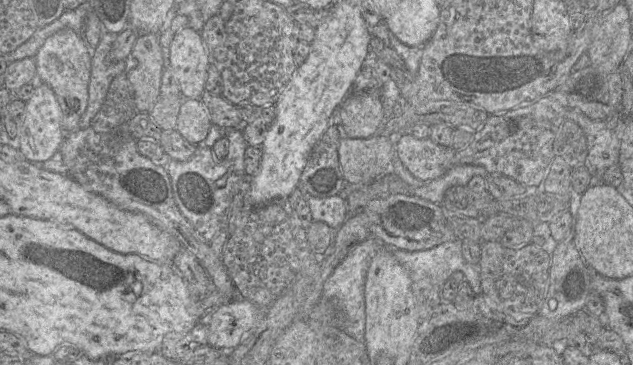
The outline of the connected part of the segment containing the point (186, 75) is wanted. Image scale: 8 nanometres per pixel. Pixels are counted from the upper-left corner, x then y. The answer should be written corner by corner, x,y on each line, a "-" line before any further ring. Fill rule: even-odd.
183,27
174,34
170,45
170,69
185,99
200,99
205,92
211,63
199,32

